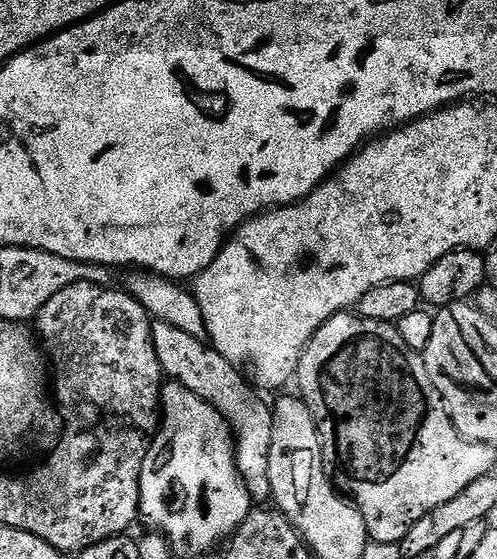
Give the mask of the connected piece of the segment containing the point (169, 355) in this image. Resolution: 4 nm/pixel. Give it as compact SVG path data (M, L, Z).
M157 321L152 324L152 340L161 372L171 382L180 383L198 397L202 397L207 403L213 403L227 417L228 423L232 426L232 433L236 436L240 476L248 484L248 491L253 500L271 500L270 445L274 441L272 407L259 399L261 396L242 374L241 368L226 361L226 357L222 357L211 342L192 337L175 325Z

